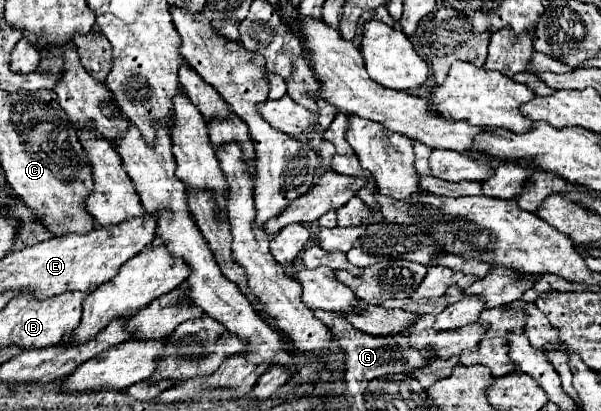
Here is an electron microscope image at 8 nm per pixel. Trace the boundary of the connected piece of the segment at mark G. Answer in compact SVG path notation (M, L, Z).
M314 311L314 315L330 329L330 333L334 335L334 339L342 345L344 353L346 353L346 375L344 381L348 385L348 389L352 391L352 395L362 395L364 387L368 381L378 379L378 377L392 377L392 375L408 375L414 369L426 367L434 357L430 355L422 355L418 349L410 347L408 341L404 341L402 337L390 339L390 337L374 337L374 335L366 335L360 331L354 331L354 327L348 325L348 321L344 319L344 315L334 313L334 311Z

